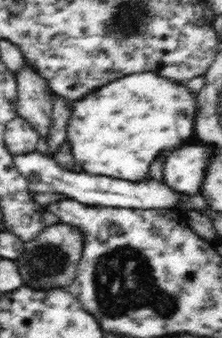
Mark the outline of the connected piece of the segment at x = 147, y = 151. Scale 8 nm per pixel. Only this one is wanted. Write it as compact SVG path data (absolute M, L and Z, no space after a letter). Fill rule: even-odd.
M156 71L128 74L107 86L96 89L71 104L71 117L67 124L66 140L71 146L75 162L88 174L102 175L132 182L142 182L148 176L150 164L160 152L174 150L195 139L194 121L197 111L196 95L188 90L188 84L174 80Z

